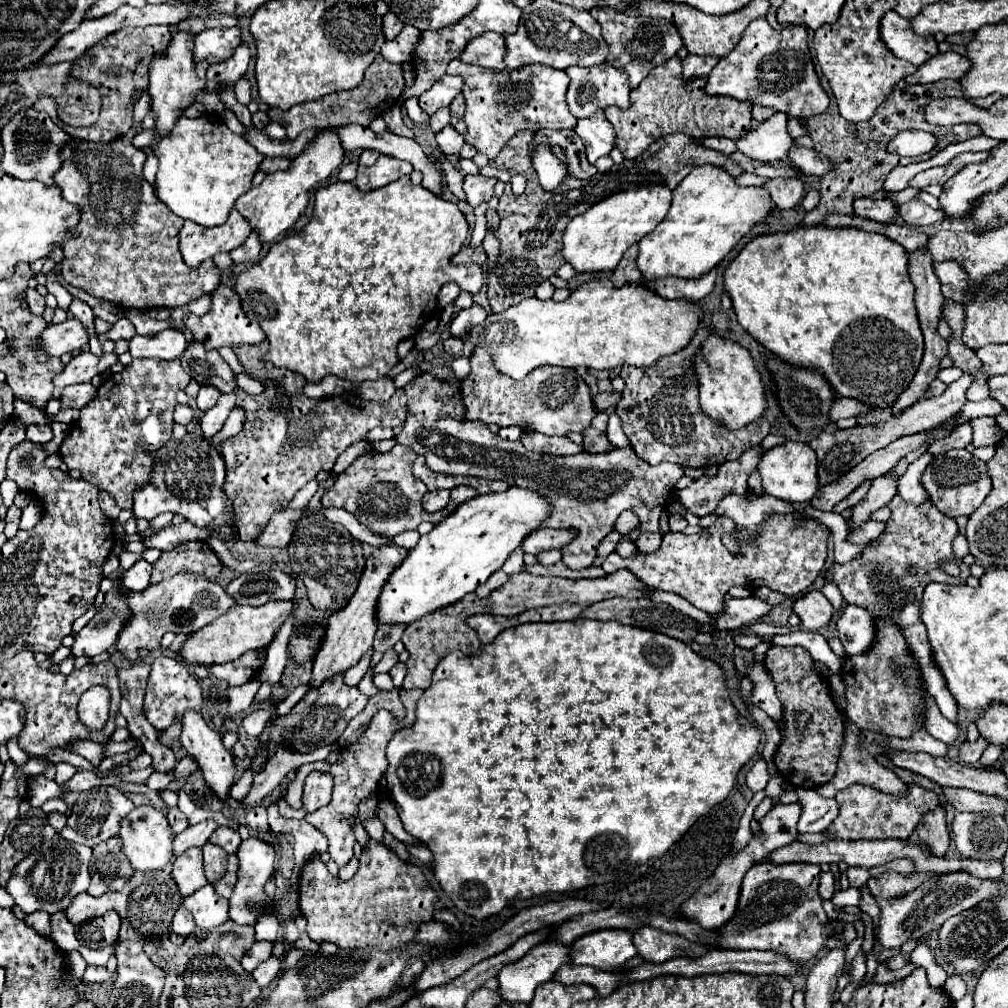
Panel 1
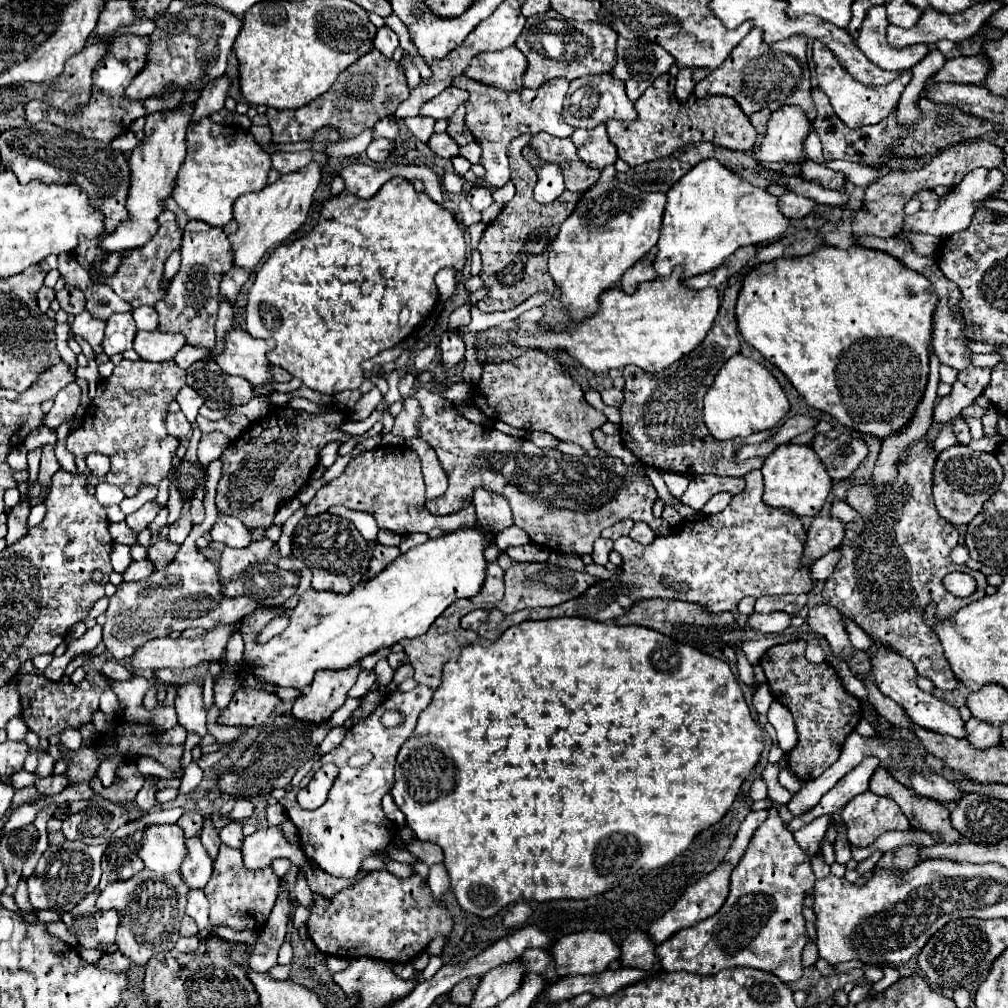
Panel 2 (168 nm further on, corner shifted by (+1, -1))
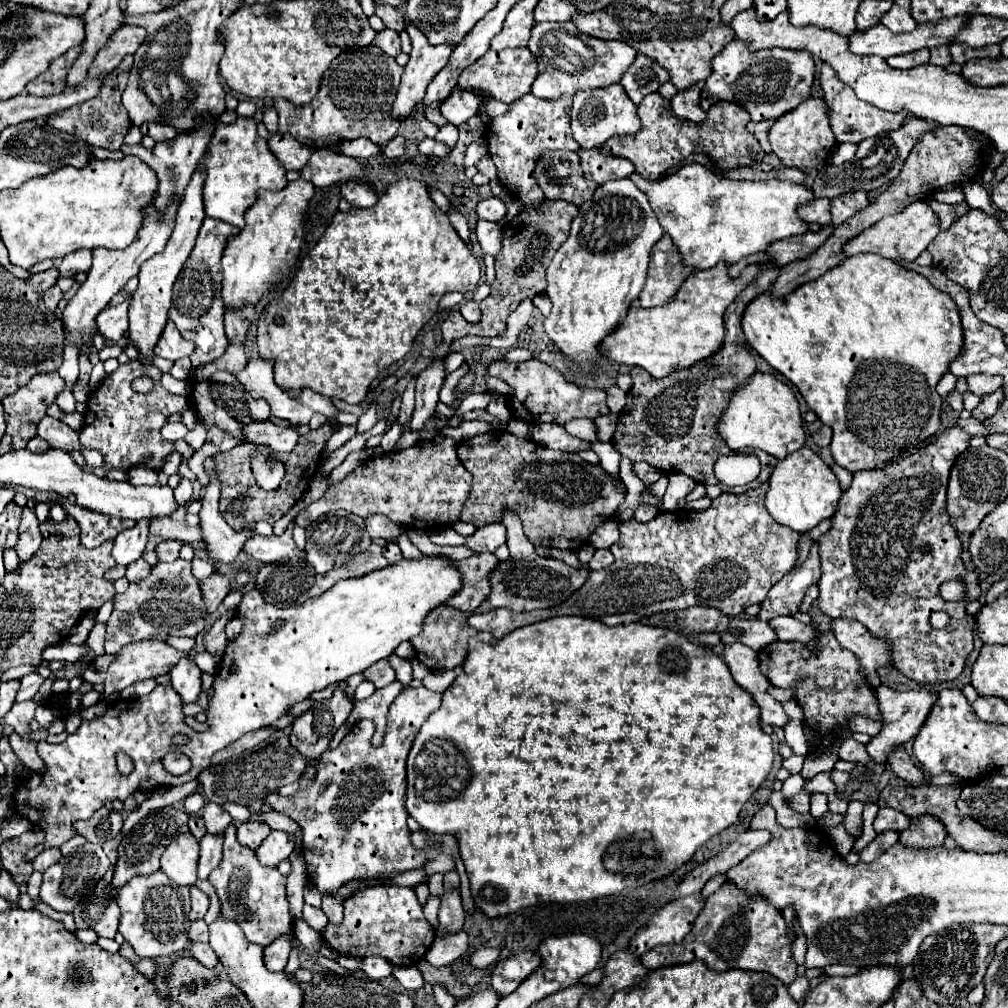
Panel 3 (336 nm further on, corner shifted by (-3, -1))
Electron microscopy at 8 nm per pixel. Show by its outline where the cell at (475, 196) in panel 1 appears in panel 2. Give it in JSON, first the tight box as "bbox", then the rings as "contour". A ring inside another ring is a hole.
{"bbox":[466,186,494,212],"contour":[[[474,186],[466,198],[468,198],[468,202],[472,204],[472,208],[474,208],[474,210],[478,210],[478,212],[486,210],[486,208],[494,202],[492,192],[490,192],[490,190],[486,190],[486,188],[480,188],[480,186]]]}

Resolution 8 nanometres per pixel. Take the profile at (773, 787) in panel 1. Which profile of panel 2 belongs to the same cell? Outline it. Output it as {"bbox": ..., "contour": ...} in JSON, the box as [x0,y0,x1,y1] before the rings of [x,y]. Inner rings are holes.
{"bbox":[656,808,816,982],"contour":[[[776,808],[768,810],[770,816],[768,820],[754,832],[752,842],[740,860],[740,864],[732,870],[730,876],[730,892],[724,902],[724,906],[704,922],[684,928],[676,932],[672,938],[656,946],[656,956],[660,958],[662,970],[666,972],[676,972],[676,970],[686,970],[686,972],[696,972],[696,974],[716,974],[724,968],[736,968],[736,966],[746,966],[746,968],[756,968],[770,972],[778,976],[782,982],[796,982],[802,976],[802,948],[808,942],[806,934],[806,920],[802,916],[802,900],[804,892],[808,892],[816,876],[810,868],[810,858],[800,850],[800,846],[794,842],[792,832],[784,828],[784,822],[778,814]]]}

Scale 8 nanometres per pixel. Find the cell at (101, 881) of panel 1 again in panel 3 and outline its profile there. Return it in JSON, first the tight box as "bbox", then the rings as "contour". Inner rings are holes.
{"bbox":[112,806,188,888],"contour":[[[168,806],[156,812],[150,812],[146,818],[142,818],[120,842],[118,846],[118,860],[114,866],[114,874],[112,874],[112,888],[120,888],[124,886],[130,878],[134,876],[142,876],[142,874],[152,874],[160,868],[158,860],[160,854],[164,852],[164,848],[170,844],[170,840],[176,834],[184,834],[188,832],[188,814],[178,808],[178,806]]]}

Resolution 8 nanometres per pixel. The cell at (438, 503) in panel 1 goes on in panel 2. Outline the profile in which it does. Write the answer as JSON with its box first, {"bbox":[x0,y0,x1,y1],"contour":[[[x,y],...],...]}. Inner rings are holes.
{"bbox":[414,384,670,554],"contour":[[[420,384],[414,392],[414,398],[422,406],[422,416],[418,422],[420,438],[424,438],[438,454],[440,464],[444,466],[448,474],[450,486],[442,496],[427,500],[426,508],[432,514],[454,514],[472,504],[472,492],[476,488],[484,488],[488,492],[496,492],[504,496],[514,512],[516,526],[522,528],[532,542],[546,546],[548,550],[560,550],[564,554],[592,554],[592,544],[600,538],[600,532],[620,520],[642,520],[646,522],[656,534],[666,536],[670,526],[664,520],[656,520],[652,514],[652,504],[658,498],[650,478],[642,468],[626,466],[620,458],[570,458],[562,454],[558,448],[538,448],[530,440],[514,438],[508,434],[498,432],[492,426],[480,426],[470,420],[466,420],[458,410],[452,406],[450,400],[442,398],[440,394],[432,394],[430,390]]]}

